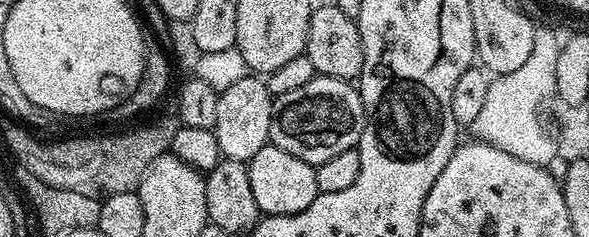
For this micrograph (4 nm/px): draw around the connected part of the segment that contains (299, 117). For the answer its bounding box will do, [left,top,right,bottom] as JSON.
[269,75,366,166]

